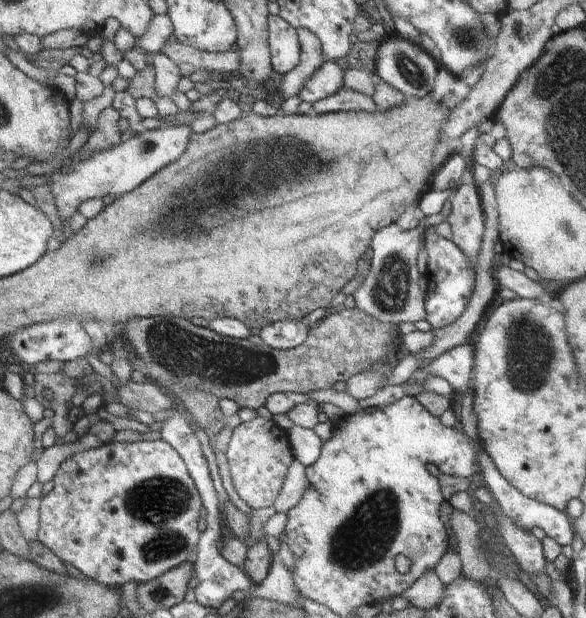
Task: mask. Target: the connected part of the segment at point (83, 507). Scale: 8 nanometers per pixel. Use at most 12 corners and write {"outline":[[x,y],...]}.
{"outline":[[164,439],[67,458],[39,541],[107,587],[201,542],[201,492]]}

